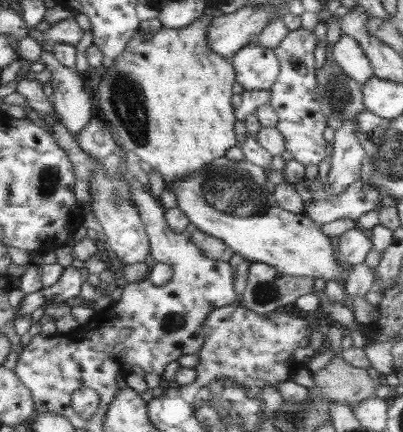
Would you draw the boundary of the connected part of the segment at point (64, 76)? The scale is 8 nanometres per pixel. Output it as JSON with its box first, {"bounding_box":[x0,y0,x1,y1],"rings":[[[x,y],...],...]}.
{"bounding_box":[41,41,98,135],"rings":[[[45,41],[42,45],[44,51],[41,62],[53,74],[52,98],[56,103],[58,121],[69,127],[73,135],[81,135],[98,114],[96,107],[93,107],[93,96],[87,93],[87,85],[81,73],[73,71],[57,59],[56,44]]]}

